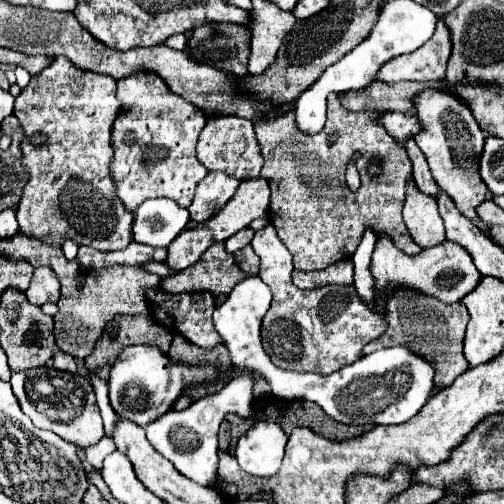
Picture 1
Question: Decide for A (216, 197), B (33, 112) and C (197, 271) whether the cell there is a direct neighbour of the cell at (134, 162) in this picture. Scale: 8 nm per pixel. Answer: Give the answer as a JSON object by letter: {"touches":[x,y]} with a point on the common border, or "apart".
{"A":{"touches":[195,187]},"B":{"touches":[112,151]},"C":"apart"}

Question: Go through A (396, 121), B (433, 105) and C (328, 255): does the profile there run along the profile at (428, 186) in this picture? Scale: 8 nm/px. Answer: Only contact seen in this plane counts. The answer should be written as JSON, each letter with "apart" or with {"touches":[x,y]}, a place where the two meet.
{"A":{"touches":[405,138]},"B":{"touches":[427,163]},"C":{"touches":[409,160]}}

